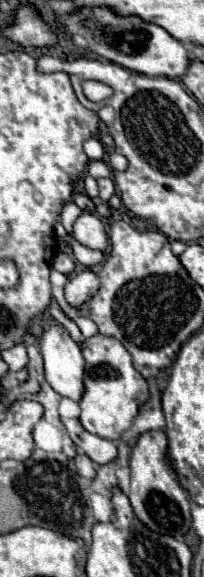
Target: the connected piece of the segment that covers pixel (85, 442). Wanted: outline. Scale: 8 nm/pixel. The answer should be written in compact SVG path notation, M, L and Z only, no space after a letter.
M62 419L62 421L66 423L64 427L68 429L68 433L70 433L72 441L76 443L76 447L82 453L86 453L92 461L102 465L102 463L110 463L112 459L116 459L116 445L114 445L114 441L98 437L94 433L88 433L80 425L78 419Z

